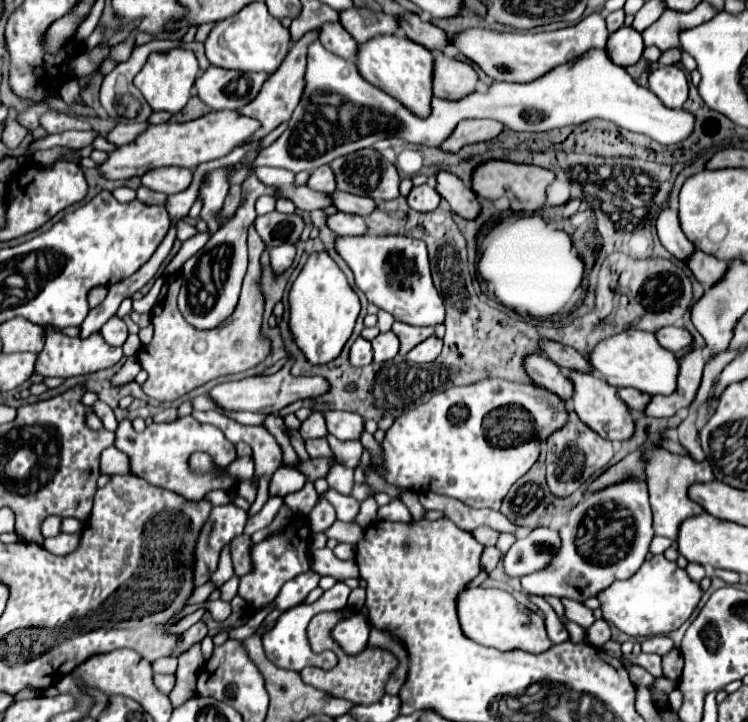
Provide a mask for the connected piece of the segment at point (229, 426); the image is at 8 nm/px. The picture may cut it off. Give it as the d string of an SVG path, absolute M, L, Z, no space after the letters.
M192 412L192 416L198 422L212 424L224 432L224 436L236 444L246 442L252 446L252 458L256 462L256 478L260 476L272 476L274 470L282 466L282 450L276 444L274 436L264 426L244 426L234 422L232 418L220 414L220 412Z

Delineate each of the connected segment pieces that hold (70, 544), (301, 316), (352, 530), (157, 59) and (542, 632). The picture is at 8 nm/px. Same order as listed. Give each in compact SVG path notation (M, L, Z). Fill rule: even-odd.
M62 534L56 538L44 540L44 548L52 554L58 554L58 556L70 554L74 550L74 546L78 546L78 534Z
M322 250L310 254L302 272L294 280L288 296L290 320L288 328L294 336L296 346L304 352L310 364L328 364L342 352L348 342L356 318L360 314L360 300L350 288L346 276L336 266L336 262Z
M338 519L324 533L328 538L351 544L357 544L364 537L364 529L359 525L345 523Z
M172 48L170 52L154 52L148 56L144 68L136 74L134 78L134 86L142 92L144 100L148 102L148 106L158 112L158 110L164 110L164 112L170 112L170 114L176 114L180 112L188 98L190 98L190 90L196 82L196 76L198 76L198 60L194 56L194 52L190 50L182 50L182 48Z
M466 588L462 598L458 598L458 618L464 634L488 648L496 648L500 652L510 650L524 650L532 654L546 652L552 648L552 642L546 634L544 618L520 602L516 602L508 592L498 588Z

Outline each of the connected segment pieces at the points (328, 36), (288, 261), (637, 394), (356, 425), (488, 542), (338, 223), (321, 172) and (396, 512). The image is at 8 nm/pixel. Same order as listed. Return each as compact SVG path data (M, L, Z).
M326 22L320 26L318 30L318 40L322 42L322 46L346 60L356 56L356 48L358 44L350 38L350 34L346 34L346 30L338 24L338 22Z
M284 242L280 246L270 248L270 266L272 266L272 272L274 274L284 274L292 266L294 256L296 256L296 248L290 242Z
M618 388L618 396L634 412L644 412L646 402L650 402L650 396L648 394L642 394L640 390L634 390L634 388Z
M324 412L328 432L334 434L338 440L360 440L364 432L364 420L358 414L350 412Z
M480 526L480 528L476 528L476 530L472 532L472 536L474 536L482 546L494 546L500 534L494 532L494 530L488 528L488 526Z
M336 212L330 214L326 218L328 228L338 234L338 236L358 236L358 234L366 234L366 222L362 216L356 214L346 214L346 212Z
M320 166L318 170L314 170L308 180L308 186L318 192L334 192L336 190L336 176L334 176L332 168Z
M392 500L390 504L382 506L382 508L378 510L378 520L390 520L390 522L406 522L406 524L414 522L414 520L412 520L412 514L408 512L408 508L404 506L404 502L400 502L400 500Z

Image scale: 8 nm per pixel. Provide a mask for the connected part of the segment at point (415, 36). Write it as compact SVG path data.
M400 14L398 26L406 34L406 38L422 44L428 50L444 50L450 44L444 30L436 28L428 20L422 20L418 14Z

